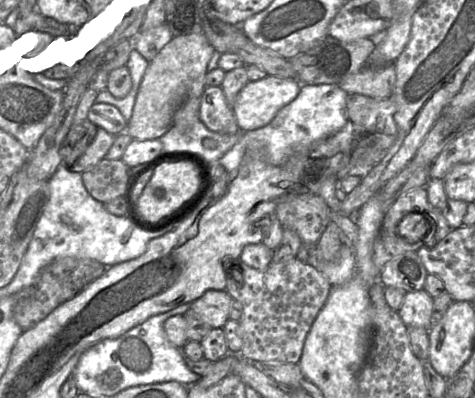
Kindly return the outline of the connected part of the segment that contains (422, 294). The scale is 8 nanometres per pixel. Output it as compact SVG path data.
M424 290L406 292L398 313L406 327L432 326L433 298Z

